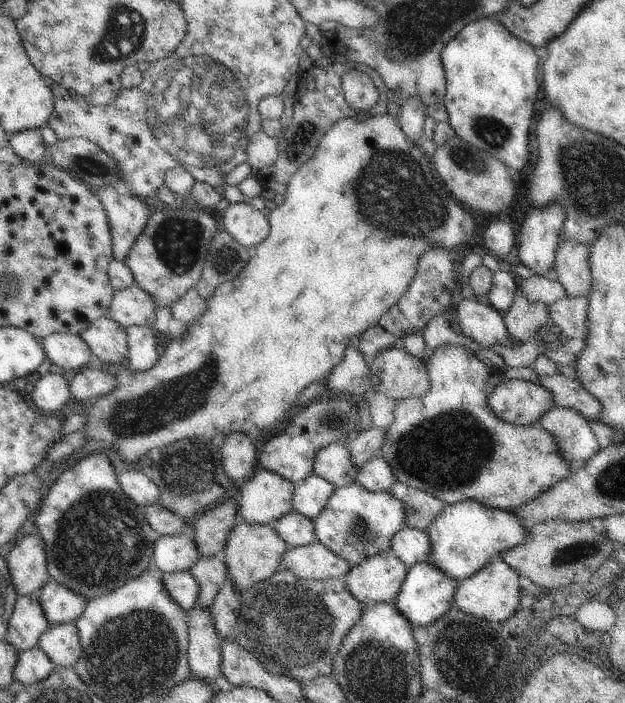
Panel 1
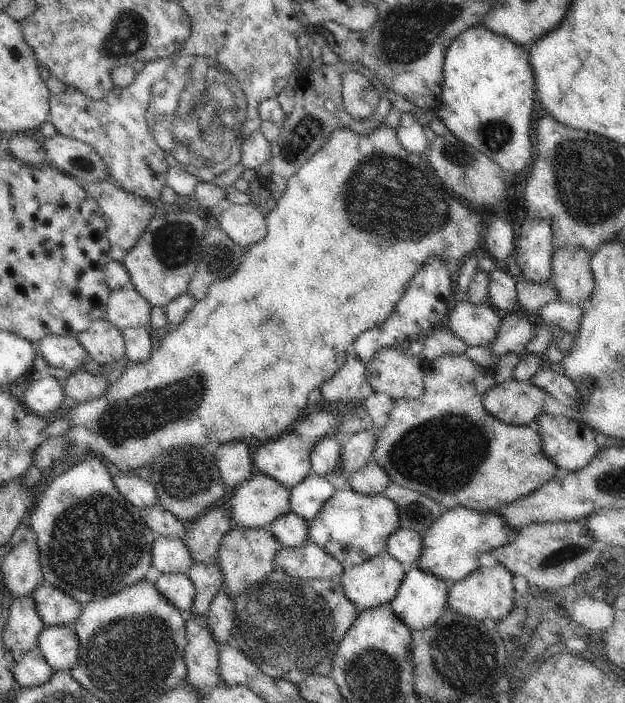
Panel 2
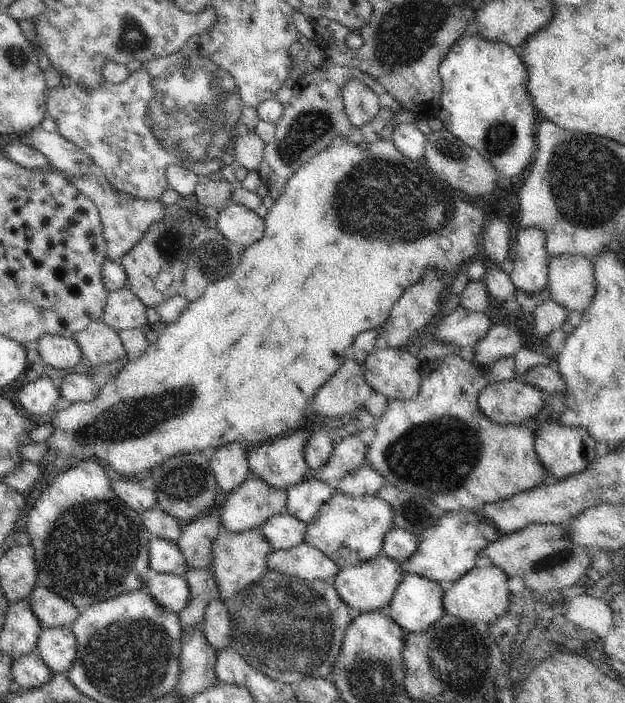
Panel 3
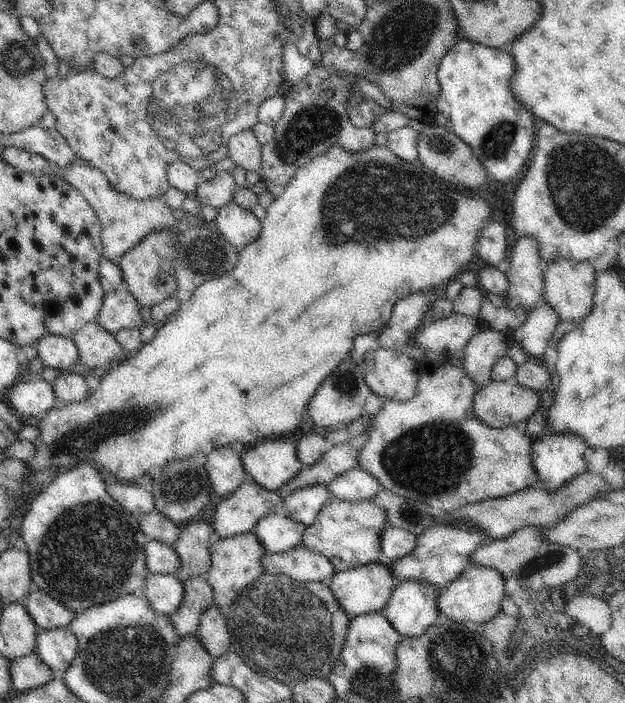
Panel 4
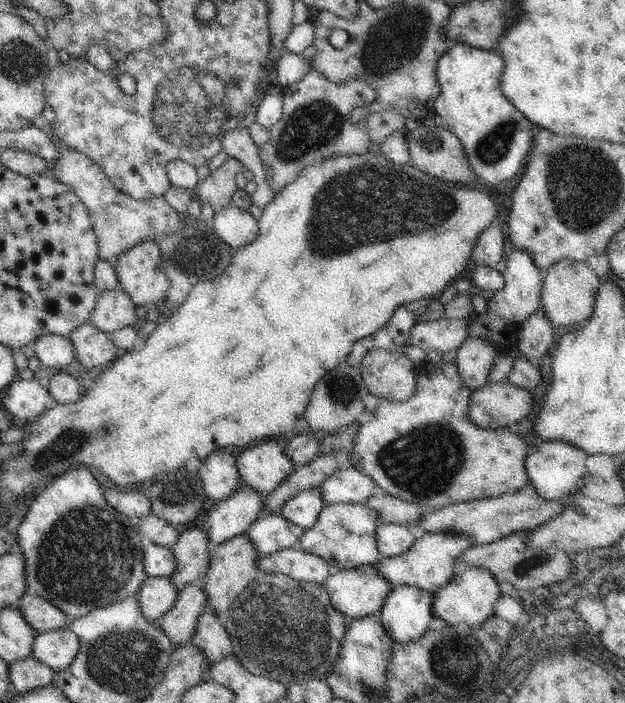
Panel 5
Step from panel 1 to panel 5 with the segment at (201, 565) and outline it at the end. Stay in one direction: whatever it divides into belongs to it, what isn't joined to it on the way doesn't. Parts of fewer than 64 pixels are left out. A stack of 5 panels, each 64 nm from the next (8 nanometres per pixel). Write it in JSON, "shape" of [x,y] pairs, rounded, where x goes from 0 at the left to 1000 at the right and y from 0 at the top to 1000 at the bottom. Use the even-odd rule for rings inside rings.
{"shape":[[[320,826],[298,834],[286,842],[277,865],[251,882],[278,925],[306,915],[317,882],[333,866],[323,831]]]}

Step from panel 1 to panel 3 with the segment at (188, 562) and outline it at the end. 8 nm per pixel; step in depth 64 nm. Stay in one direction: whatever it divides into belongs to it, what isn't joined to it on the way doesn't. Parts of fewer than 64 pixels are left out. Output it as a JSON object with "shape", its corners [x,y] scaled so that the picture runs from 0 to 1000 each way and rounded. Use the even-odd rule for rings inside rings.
{"shape":[[[253,765],[240,771],[238,807],[251,815],[296,818],[299,814],[298,797],[283,771]]]}

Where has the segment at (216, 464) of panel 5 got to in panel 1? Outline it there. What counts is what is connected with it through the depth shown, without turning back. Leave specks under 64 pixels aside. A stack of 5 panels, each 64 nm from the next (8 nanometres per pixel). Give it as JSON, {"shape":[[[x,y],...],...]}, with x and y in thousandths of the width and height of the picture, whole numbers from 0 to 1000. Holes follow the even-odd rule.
{"shape":[[[371,617],[355,634],[355,660],[358,671],[370,684],[395,683],[413,667],[414,640],[397,620]]]}

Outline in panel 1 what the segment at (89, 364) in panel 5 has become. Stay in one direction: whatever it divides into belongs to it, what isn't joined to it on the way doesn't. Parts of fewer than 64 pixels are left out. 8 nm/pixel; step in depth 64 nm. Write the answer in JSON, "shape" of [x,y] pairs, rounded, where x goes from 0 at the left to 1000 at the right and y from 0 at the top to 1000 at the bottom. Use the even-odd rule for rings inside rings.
{"shape":[[[170,447],[163,448],[157,455],[150,455],[126,477],[141,489],[141,495],[166,518],[192,516],[198,509],[203,509],[205,486],[202,469]]]}

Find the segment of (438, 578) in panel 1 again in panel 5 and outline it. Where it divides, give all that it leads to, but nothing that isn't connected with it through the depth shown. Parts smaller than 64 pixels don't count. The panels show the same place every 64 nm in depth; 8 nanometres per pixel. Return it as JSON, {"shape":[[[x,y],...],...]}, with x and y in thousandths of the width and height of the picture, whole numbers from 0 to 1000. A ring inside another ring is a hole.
{"shape":[[[643,834],[627,838],[605,873],[606,885],[630,916],[670,910],[693,881],[693,848],[669,836]]]}

